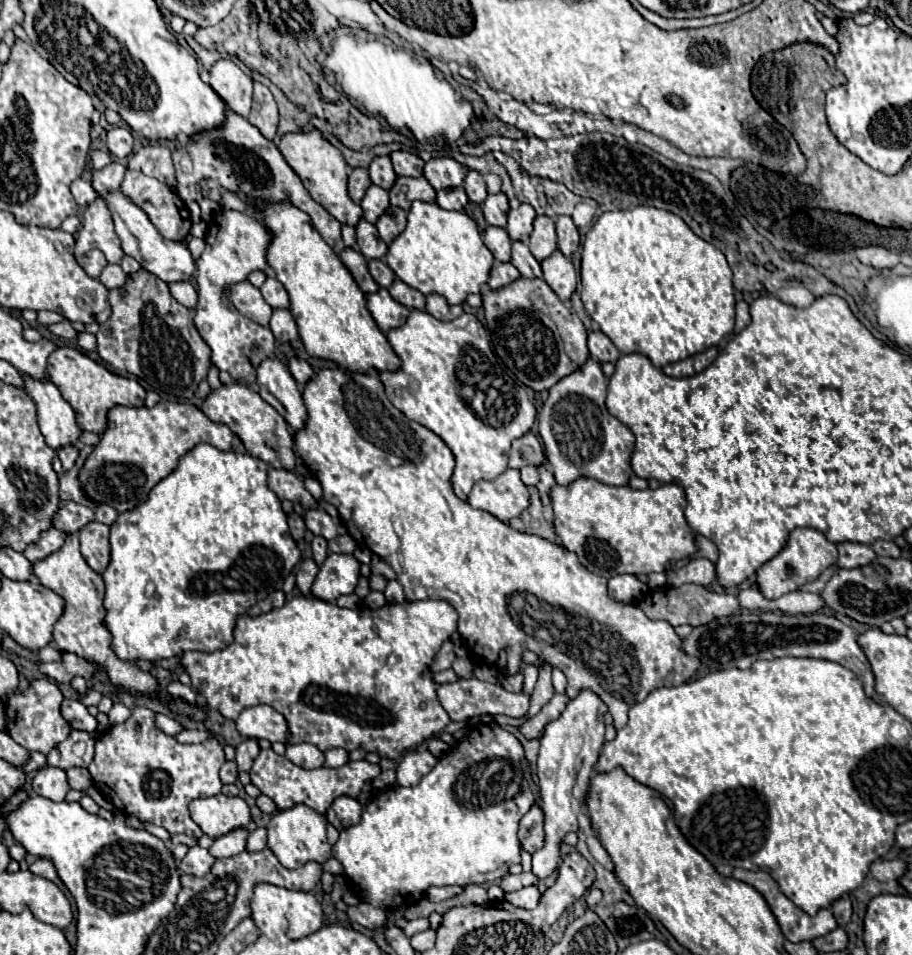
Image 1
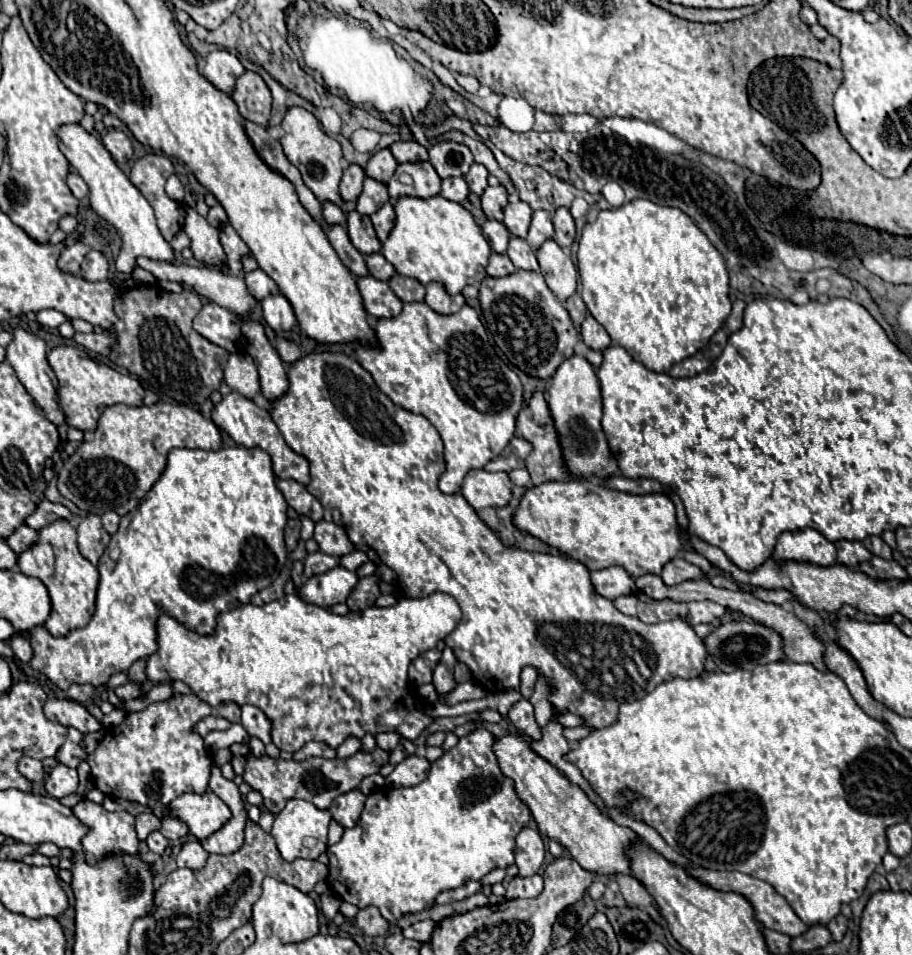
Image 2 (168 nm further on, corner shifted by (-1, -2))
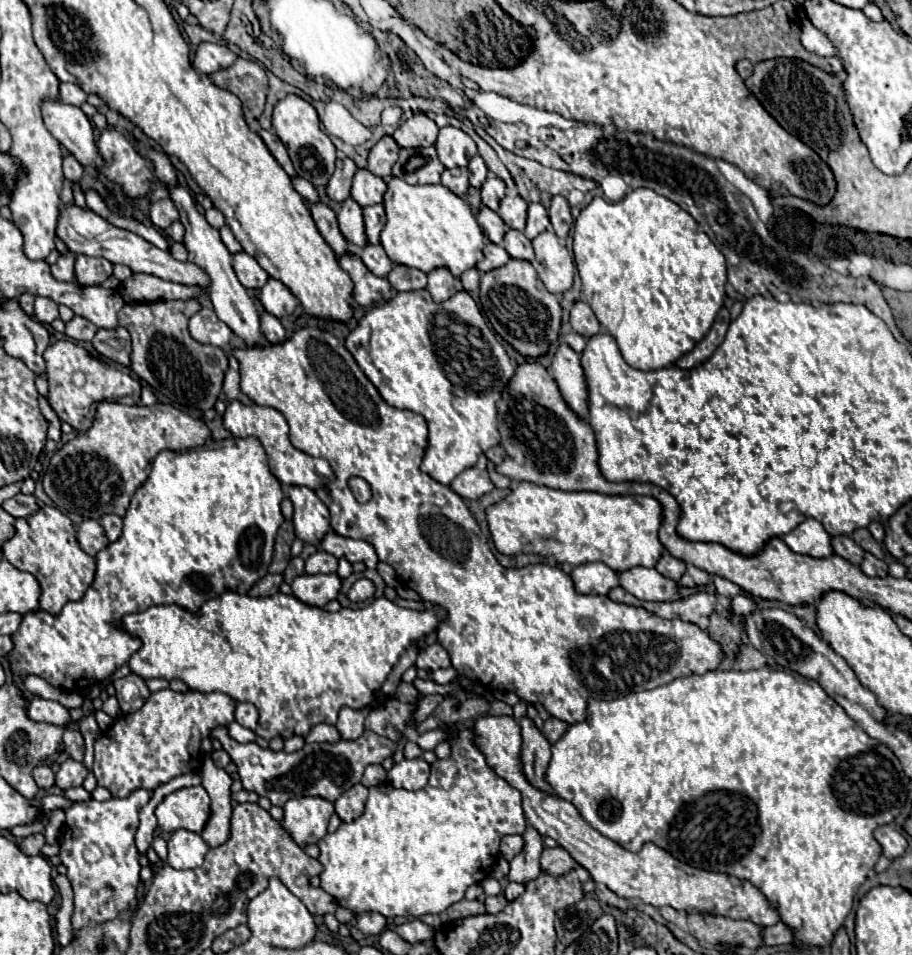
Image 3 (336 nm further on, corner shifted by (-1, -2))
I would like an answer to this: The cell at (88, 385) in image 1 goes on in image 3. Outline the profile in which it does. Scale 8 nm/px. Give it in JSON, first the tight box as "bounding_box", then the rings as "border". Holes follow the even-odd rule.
{"bounding_box":[44,341,140,431],"border":[[[56,341],[50,345],[44,353],[46,359],[46,379],[50,385],[50,407],[56,411],[60,421],[72,425],[76,431],[88,431],[92,427],[96,405],[100,401],[114,401],[124,405],[138,405],[140,403],[140,381],[132,379],[128,373],[122,373],[114,369],[112,365],[92,357],[84,347],[72,343],[72,341]],[[80,371],[84,373],[84,385],[74,385],[72,375]]]}

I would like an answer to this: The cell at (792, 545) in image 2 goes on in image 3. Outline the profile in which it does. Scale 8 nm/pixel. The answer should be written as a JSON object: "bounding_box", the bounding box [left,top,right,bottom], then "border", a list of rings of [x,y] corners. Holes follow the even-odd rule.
{"bounding_box":[784,517,834,559],"border":[[[808,517],[804,523],[800,523],[788,535],[784,535],[784,541],[794,553],[800,553],[800,555],[810,555],[810,557],[820,559],[820,557],[830,557],[834,553],[830,535],[812,517]]]}

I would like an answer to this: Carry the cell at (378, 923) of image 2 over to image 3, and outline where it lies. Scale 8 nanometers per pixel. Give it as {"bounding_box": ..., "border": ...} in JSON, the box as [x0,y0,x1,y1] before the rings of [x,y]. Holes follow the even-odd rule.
{"bounding_box":[356,911,386,935],"border":[[[376,911],[360,913],[360,915],[356,915],[356,921],[358,921],[356,927],[366,935],[380,935],[386,929],[386,917]]]}

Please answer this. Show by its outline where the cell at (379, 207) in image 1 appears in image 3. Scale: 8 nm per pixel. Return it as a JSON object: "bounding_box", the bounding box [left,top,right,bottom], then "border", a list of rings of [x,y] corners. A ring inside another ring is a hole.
{"bounding_box":[352,169,388,207],"border":[[[358,169],[352,181],[352,199],[360,207],[378,205],[384,199],[384,189],[388,189],[384,179],[372,175],[368,169]]]}

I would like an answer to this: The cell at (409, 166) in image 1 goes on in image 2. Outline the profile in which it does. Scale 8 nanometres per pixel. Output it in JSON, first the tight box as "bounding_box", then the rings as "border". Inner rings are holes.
{"bounding_box":[390,141,428,163],"border":[[[396,141],[390,145],[392,155],[396,157],[398,163],[404,161],[426,161],[428,159],[428,149],[416,141]]]}

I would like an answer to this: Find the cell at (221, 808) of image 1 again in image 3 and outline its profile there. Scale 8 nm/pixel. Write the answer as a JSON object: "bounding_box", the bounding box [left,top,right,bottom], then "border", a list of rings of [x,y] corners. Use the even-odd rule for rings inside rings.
{"bounding_box":[156,785,210,833],"border":[[[202,785],[178,789],[156,807],[156,817],[168,833],[176,829],[202,833],[210,817],[210,797]]]}

